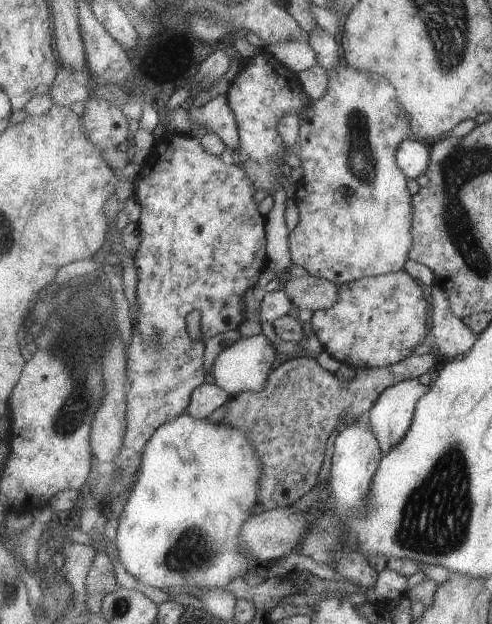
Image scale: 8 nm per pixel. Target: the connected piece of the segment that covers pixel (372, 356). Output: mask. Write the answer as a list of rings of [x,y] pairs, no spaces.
[[[403,269],[391,274],[370,275],[369,277],[365,277],[365,279],[359,279],[340,286],[339,297],[341,297],[341,299],[339,299],[339,301],[337,301],[331,309],[325,309],[329,311],[317,311],[317,313],[315,313],[315,317],[313,317],[315,331],[317,331],[317,335],[321,337],[324,348],[331,351],[331,353],[333,353],[333,355],[341,361],[341,363],[346,363],[355,368],[357,371],[363,368],[382,368],[394,366],[396,363],[402,362],[409,356],[413,356],[416,348],[423,344],[425,337],[427,337],[427,333],[429,333],[429,329],[431,328],[431,311],[433,310],[433,304],[430,303],[429,306],[427,297],[425,297],[425,293],[423,292],[423,289],[421,289],[421,285],[419,285],[418,282],[419,279],[414,278],[409,271]]]

